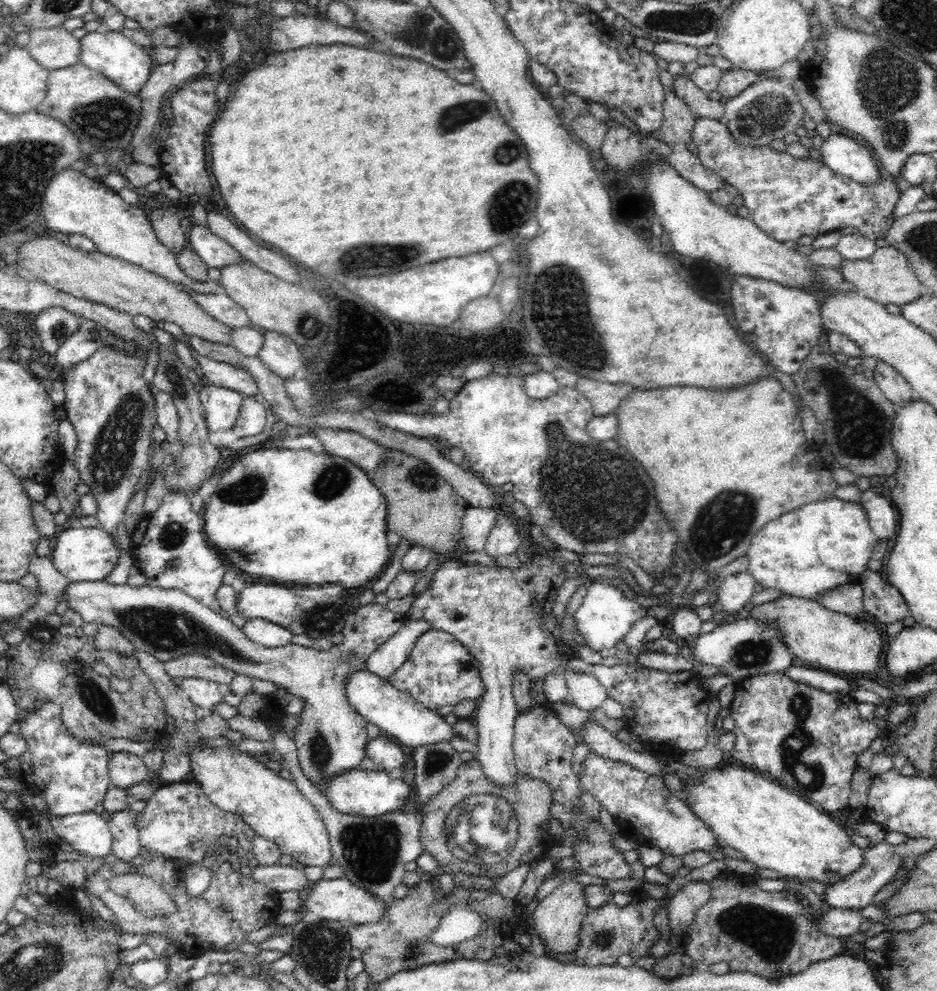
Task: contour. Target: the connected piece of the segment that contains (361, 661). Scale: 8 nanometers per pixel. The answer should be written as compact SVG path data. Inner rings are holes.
M107 581L73 582L63 592L63 598L68 602L69 611L74 611L82 617L83 622L93 622L98 626L111 626L119 630L137 650L151 654L154 658L166 662L170 658L178 658L184 654L203 654L209 656L220 666L233 670L236 674L244 674L251 679L270 681L279 688L284 688L290 694L304 699L306 705L301 713L300 726L296 726L297 760L305 777L316 785L318 793L323 794L323 786L330 777L356 769L360 762L367 758L368 738L367 723L353 708L345 690L348 674L358 672L366 666L370 654L378 650L387 638L404 624L406 616L402 611L392 611L384 605L370 602L353 608L343 626L343 640L326 651L313 647L304 647L290 643L286 646L266 648L252 642L246 633L235 626L224 613L216 612L214 608L204 606L189 594L181 590L162 590L150 585L134 587L128 583L123 585L110 584Z

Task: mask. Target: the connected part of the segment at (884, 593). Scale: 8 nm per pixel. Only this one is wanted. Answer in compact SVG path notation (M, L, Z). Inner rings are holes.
M864 570L858 581L864 591L865 611L881 625L902 622L908 616L909 606L897 588L886 584L879 571Z

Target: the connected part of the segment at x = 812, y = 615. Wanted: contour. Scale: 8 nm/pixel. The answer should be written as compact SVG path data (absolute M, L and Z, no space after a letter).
M782 596L756 605L747 614L752 618L775 622L782 631L783 642L792 656L800 658L808 667L830 672L872 672L880 664L882 634L872 622L859 622L856 617L828 610L818 601L797 596Z

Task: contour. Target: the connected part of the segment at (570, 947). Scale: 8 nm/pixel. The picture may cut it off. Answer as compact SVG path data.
M564 882L557 886L550 895L538 901L532 917L534 932L546 944L547 952L554 954L573 954L577 950L577 939L584 917L590 910L582 886L578 882Z

